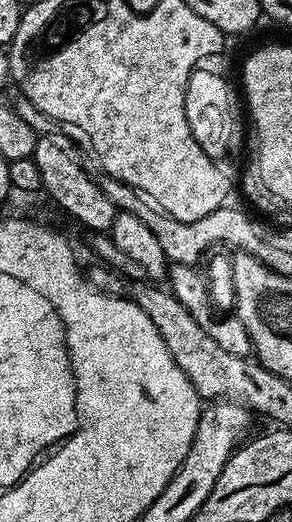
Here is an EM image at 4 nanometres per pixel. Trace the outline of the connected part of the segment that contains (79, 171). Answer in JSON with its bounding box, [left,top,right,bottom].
[33,136,117,232]

